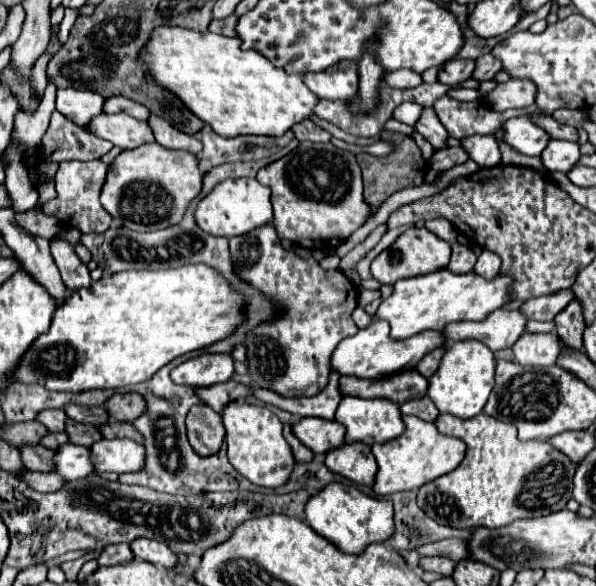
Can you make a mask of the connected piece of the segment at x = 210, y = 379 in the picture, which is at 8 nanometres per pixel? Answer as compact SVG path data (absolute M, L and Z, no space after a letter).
M199 355L177 365L171 371L171 381L199 389L227 381L233 371L231 355Z

